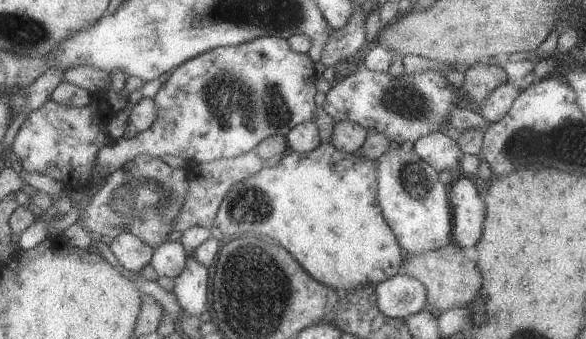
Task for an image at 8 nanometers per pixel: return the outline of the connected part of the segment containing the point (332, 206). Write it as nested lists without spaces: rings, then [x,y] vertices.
[[[322,141],[318,147],[309,153],[288,151],[285,157],[282,157],[276,165],[272,167],[264,165],[254,175],[234,183],[218,207],[213,226],[217,227],[224,237],[253,234],[275,242],[285,249],[295,262],[302,267],[302,270],[306,271],[307,275],[310,275],[311,279],[318,281],[321,285],[326,285],[326,287],[332,287],[332,289],[356,289],[356,287],[369,286],[374,288],[376,283],[381,283],[384,279],[389,279],[401,273],[399,268],[402,265],[404,252],[398,246],[390,227],[387,227],[386,221],[383,219],[382,213],[380,213],[380,207],[378,207],[376,202],[376,165],[374,165],[374,161],[366,161],[362,156],[354,157],[352,154],[342,153],[342,151],[334,149],[328,141]]]

